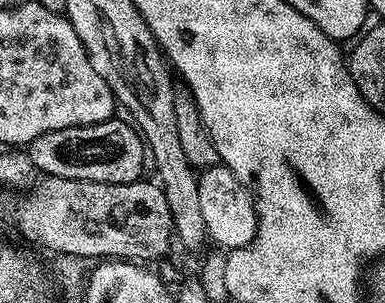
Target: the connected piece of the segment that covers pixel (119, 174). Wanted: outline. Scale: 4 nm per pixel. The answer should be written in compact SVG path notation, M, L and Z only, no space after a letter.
M111 118L103 124L40 134L40 138L28 145L30 160L39 173L47 176L109 184L123 184L139 179L143 175L142 163L148 160L148 149L137 127L125 119L118 119Z

